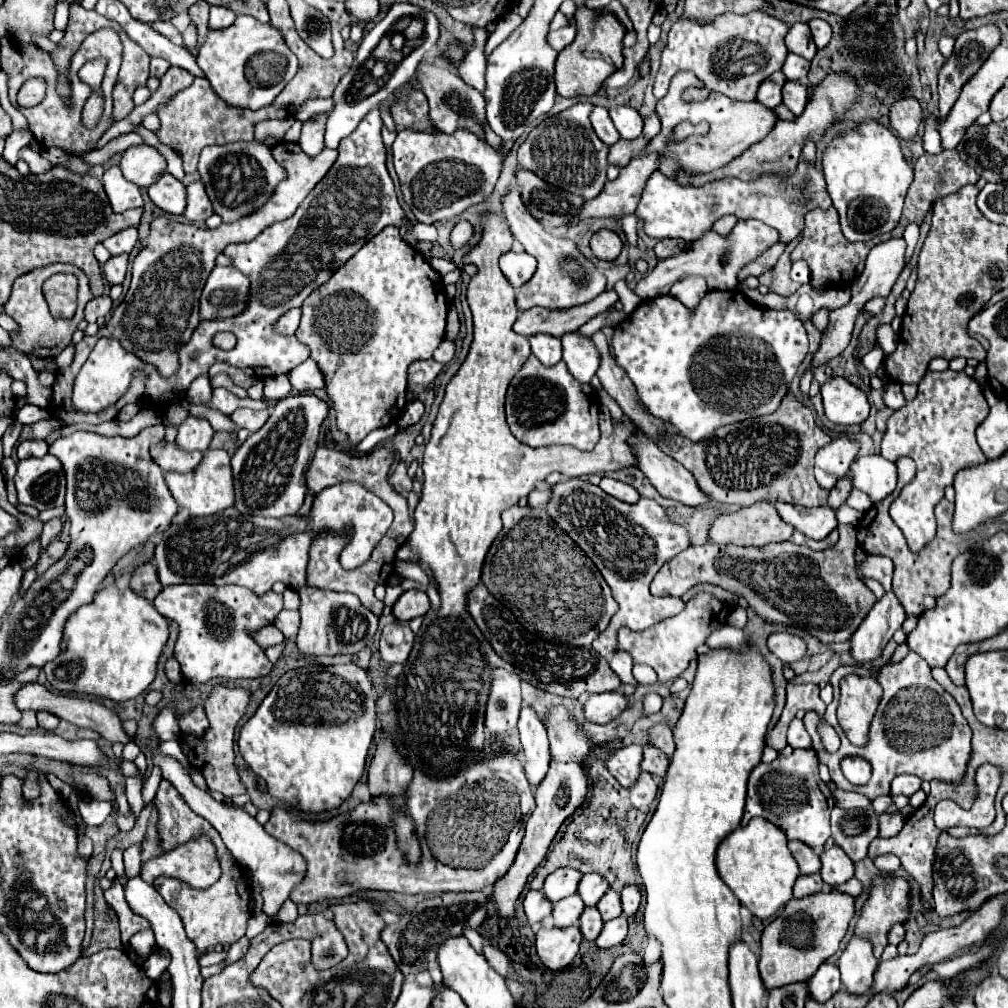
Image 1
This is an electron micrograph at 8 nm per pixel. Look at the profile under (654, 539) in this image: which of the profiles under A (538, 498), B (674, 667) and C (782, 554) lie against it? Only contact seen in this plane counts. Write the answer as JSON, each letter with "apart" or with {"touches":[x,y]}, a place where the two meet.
{"A":{"touches":[549,496]},"B":{"touches":[646,628]},"C":{"touches":[658,571]}}

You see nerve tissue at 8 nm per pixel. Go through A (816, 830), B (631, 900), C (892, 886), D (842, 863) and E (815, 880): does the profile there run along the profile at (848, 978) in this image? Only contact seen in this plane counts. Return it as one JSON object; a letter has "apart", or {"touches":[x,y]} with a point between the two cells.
{"A":"apart","B":"apart","C":{"touches":[870,943]},"D":"apart","E":"apart"}

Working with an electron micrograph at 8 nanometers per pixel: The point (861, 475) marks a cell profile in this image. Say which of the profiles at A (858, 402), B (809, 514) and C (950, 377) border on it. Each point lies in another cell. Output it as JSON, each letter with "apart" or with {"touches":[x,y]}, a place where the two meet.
{"A":"apart","B":"apart","C":{"touches":[886,458]}}

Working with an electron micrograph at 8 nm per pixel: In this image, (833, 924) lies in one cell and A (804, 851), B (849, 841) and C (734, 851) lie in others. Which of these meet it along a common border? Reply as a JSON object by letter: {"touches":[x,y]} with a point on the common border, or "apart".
{"A":"apart","B":"apart","C":{"touches":[778,910]}}

